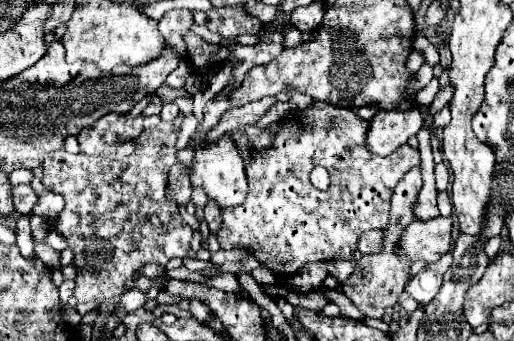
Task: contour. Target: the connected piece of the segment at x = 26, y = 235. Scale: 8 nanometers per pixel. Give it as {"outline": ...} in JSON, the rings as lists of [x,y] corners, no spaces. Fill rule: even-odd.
{"outline":[[[20,217],[18,221],[18,233],[16,233],[16,243],[22,251],[24,257],[32,257],[34,255],[34,239],[32,239],[32,231],[30,231],[30,223],[28,223],[28,217]]]}

